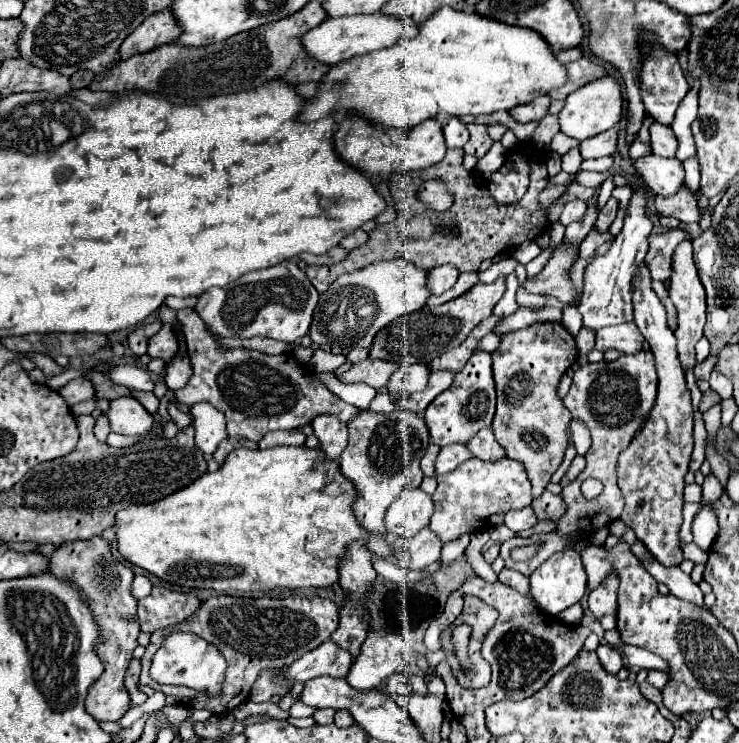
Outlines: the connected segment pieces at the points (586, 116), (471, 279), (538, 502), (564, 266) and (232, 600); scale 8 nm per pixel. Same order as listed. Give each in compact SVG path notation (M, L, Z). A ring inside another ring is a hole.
M603 77L597 81L591 81L571 93L565 101L565 107L559 113L561 131L569 137L575 137L577 141L585 141L597 133L607 131L615 123L619 123L623 117L623 85L615 77Z
M461 273L459 279L457 279L457 283L455 283L451 289L439 296L431 295L429 299L427 299L427 305L443 305L451 301L451 299L463 295L465 291L469 291L475 283L477 283L477 273Z
M543 491L541 497L537 497L533 503L531 503L535 515L539 519L553 519L557 521L563 513L565 513L565 503L561 499L561 495L553 495L549 491Z
M559 245L545 269L535 277L525 279L523 289L533 295L555 295L563 303L569 303L575 297L575 287L569 281L569 269L577 259L577 253L579 247Z
M217 595L209 597L201 603L199 613L195 613L191 619L173 625L171 629L155 631L151 635L151 643L147 645L147 651L141 659L143 671L141 671L141 683L153 687L155 691L163 691L169 695L175 695L179 703L189 705L193 709L207 709L211 713L227 713L239 707L249 699L251 685L265 669L277 669L291 665L295 659L299 659L303 653L319 647L325 643L331 633L337 627L337 605L323 597L285 597L285 599L271 599L271 597L231 597L231 595ZM173 631L191 631L199 637L213 643L227 661L227 673L223 677L223 689L219 697L203 697L203 693L195 693L187 687L177 685L159 685L149 677L149 665L155 651L161 647L163 639Z

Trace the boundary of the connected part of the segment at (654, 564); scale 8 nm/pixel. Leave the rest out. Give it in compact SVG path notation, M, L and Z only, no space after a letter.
M637 541L631 551L637 555L637 559L643 563L643 567L659 581L659 583L665 583L671 591L671 595L679 597L679 599L685 599L697 607L705 607L703 603L703 593L699 589L697 583L693 583L693 579L689 575L685 575L677 565L675 567L665 567L665 565L659 565L659 561L655 561L655 557L651 557L651 553L647 553L647 547Z

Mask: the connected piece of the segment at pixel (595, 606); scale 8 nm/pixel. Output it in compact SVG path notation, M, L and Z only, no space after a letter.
M612 575L601 583L599 589L589 593L589 609L597 621L601 621L605 615L617 613L617 589L619 589L619 578Z

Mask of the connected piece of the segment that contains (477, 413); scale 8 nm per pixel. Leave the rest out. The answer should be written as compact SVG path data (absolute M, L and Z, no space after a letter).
M475 351L469 363L455 375L451 389L443 391L425 409L425 423L431 433L431 441L439 447L451 443L467 443L479 429L489 427L495 415L495 381L491 369L491 353Z

